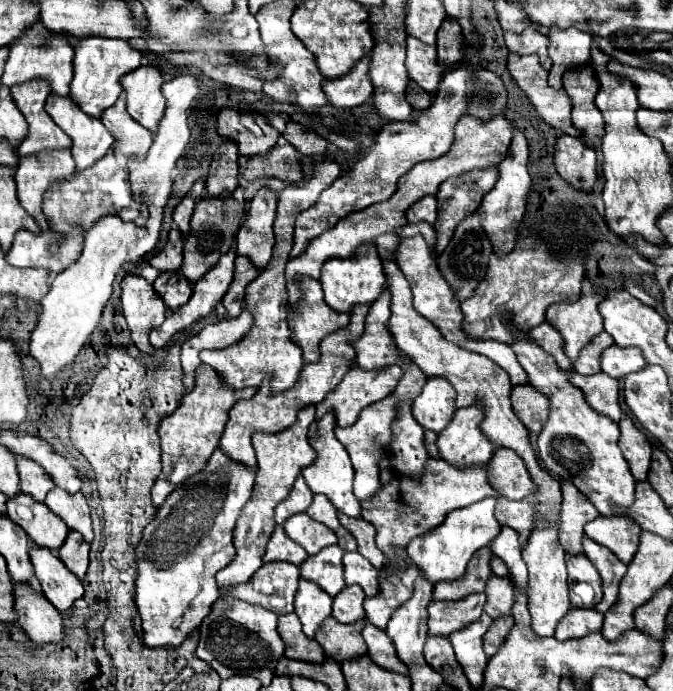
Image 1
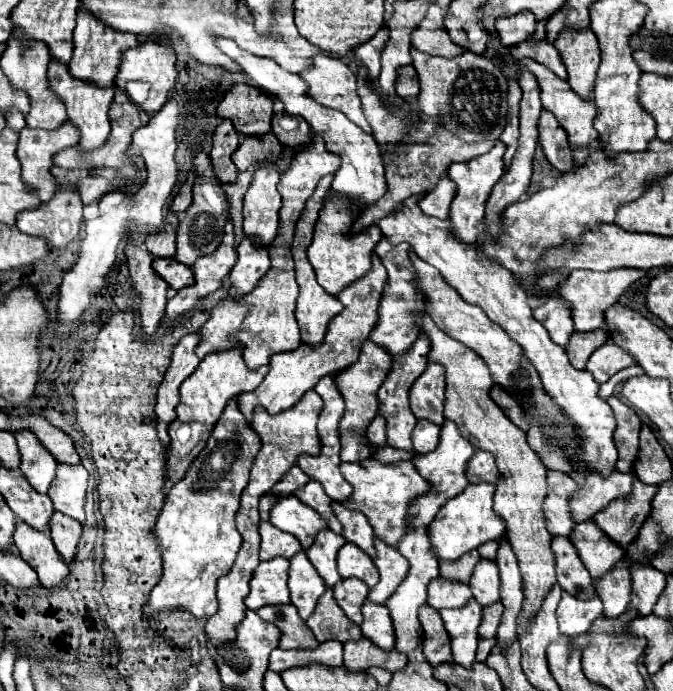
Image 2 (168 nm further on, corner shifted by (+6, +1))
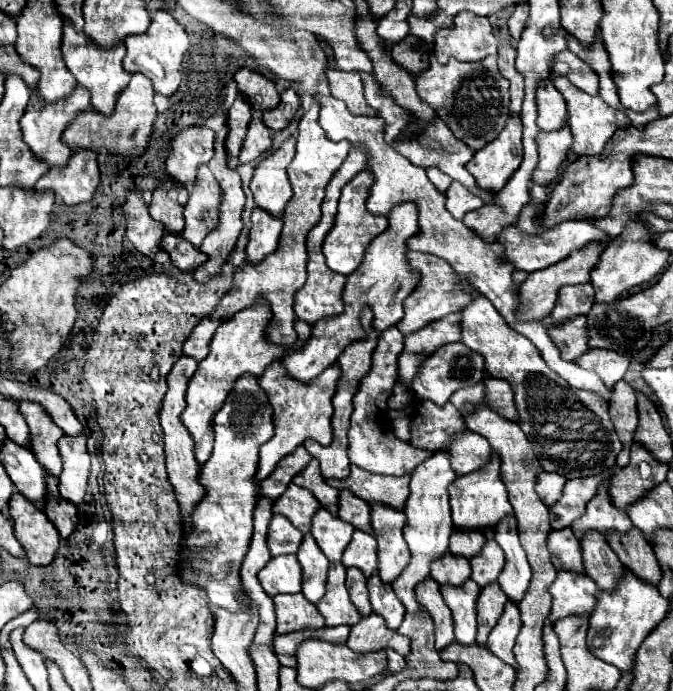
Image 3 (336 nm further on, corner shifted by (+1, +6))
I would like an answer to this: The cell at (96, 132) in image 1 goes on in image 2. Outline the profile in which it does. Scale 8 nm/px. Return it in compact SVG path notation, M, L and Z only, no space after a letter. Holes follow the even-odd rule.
M51 58L51 62L49 62L47 78L49 78L51 88L65 102L69 120L81 130L79 146L83 150L93 150L93 148L103 146L103 142L107 140L107 136L111 132L111 122L109 122L107 112L109 112L109 106L113 102L113 96L115 96L117 88L109 86L107 90L99 90L99 86L87 86L87 82L79 82L77 78L71 78L71 74L67 74L67 66L59 66L59 62L55 62L55 58Z

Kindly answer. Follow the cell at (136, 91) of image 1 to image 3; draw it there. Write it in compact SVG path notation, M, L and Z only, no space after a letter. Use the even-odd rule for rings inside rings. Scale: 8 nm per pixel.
M156 11L148 31L142 33L140 37L126 37L124 45L126 45L126 56L123 67L126 72L146 75L152 81L154 91L162 93L164 97L172 97L178 91L182 83L180 67L184 61L184 53L188 49L188 35L172 15L168 15L166 11Z

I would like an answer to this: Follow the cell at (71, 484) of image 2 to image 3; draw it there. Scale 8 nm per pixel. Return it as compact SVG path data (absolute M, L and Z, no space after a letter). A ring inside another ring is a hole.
M86 435L84 437L62 437L58 441L58 449L62 455L64 471L58 477L60 495L74 505L80 505L88 491L88 475L90 475L90 455L86 451Z

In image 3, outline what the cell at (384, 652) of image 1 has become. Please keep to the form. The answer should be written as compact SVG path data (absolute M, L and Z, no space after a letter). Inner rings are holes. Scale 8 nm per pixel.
M374 573L368 579L368 591L370 591L372 611L386 621L388 629L396 631L400 627L400 623L402 623L402 617L404 617L404 605L398 601L392 587L384 585L380 581L378 573Z

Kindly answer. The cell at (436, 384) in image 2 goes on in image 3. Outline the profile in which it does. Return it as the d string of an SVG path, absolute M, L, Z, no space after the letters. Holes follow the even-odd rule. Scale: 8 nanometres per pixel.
M448 343L442 345L436 353L432 353L420 367L418 375L412 381L412 389L420 399L432 401L438 407L446 405L450 395L454 391L458 391L460 387L468 387L468 385L476 385L484 375L484 359L478 353L472 353L470 349L466 349L466 345L458 343Z

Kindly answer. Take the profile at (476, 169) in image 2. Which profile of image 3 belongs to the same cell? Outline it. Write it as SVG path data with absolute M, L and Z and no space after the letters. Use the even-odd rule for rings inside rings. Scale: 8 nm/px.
M510 117L496 141L488 143L468 161L466 169L484 191L498 193L508 177L512 177L522 157L522 123L520 117Z

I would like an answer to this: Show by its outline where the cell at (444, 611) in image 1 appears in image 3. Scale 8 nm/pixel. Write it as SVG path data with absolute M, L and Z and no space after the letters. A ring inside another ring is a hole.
M446 553L440 561L432 563L430 577L440 585L462 585L470 579L470 563L464 561L464 557Z

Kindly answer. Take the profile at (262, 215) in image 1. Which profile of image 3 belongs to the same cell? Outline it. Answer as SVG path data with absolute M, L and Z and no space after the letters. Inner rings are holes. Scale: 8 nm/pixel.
M286 139L278 151L260 161L250 181L250 191L260 209L268 211L272 217L280 217L284 213L286 203L292 197L292 187L286 175L286 167L290 165L296 151L296 141Z

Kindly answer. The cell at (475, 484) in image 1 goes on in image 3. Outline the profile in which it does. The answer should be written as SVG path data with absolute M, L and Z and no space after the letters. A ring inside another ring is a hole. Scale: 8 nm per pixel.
M350 465L350 477L344 481L328 481L334 489L348 489L356 497L362 497L366 503L378 501L388 507L394 507L396 511L404 509L404 503L408 499L408 483L410 475L404 477L392 477L392 475L374 475L370 471L360 469L358 465Z

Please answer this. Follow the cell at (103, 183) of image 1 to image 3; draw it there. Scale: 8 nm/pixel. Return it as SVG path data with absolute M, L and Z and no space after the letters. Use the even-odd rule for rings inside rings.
M136 73L132 75L126 89L120 93L112 117L100 117L100 113L96 111L80 113L80 117L76 117L76 121L72 121L72 125L64 131L62 141L72 149L90 149L94 153L106 151L124 157L138 157L146 151L152 135L152 123L156 117L156 107L152 103L152 97L154 97L152 83L144 75Z

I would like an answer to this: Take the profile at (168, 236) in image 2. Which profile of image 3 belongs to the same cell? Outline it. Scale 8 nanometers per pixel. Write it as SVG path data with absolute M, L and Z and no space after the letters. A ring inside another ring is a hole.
M166 175L166 183L158 187L152 195L150 215L154 221L162 223L168 233L180 235L184 229L182 211L186 201L188 201L188 191L180 189L180 185L176 185L170 175Z

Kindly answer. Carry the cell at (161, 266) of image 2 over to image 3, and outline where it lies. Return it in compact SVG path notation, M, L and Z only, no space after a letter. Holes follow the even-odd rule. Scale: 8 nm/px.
M166 233L160 241L160 249L170 255L172 263L180 271L194 271L206 261L204 253L200 253L198 249L192 249L192 245L188 245L188 241L184 241L180 235Z

